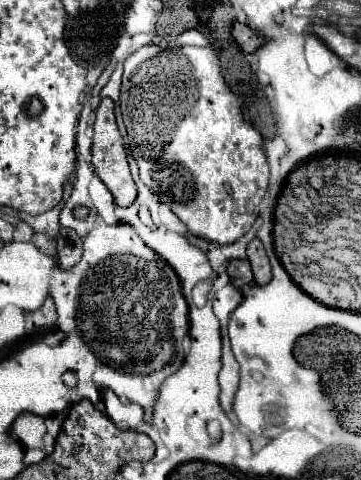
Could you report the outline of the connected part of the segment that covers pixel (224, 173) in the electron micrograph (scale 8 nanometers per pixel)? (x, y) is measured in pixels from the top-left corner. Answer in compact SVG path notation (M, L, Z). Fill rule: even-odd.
M151 43L143 45L125 61L121 109L141 181L171 207L191 235L223 245L235 243L251 229L269 185L263 135L243 117L241 99L227 87L215 51L207 51L207 47L161 49Z

